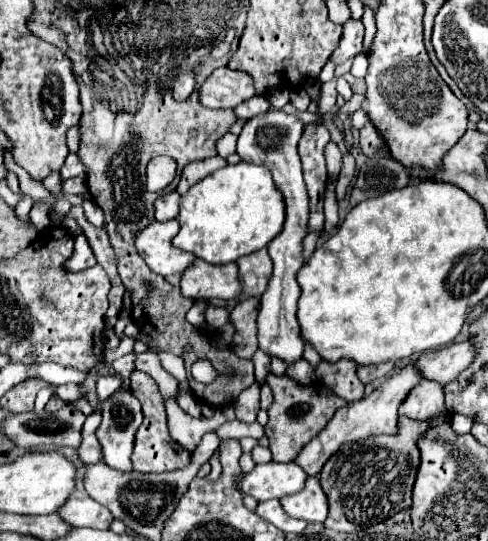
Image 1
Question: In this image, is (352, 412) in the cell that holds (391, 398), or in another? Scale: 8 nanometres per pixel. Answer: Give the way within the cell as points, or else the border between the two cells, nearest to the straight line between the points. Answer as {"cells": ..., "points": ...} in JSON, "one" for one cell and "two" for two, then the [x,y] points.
{"cells":"one","points":[[375,413]]}

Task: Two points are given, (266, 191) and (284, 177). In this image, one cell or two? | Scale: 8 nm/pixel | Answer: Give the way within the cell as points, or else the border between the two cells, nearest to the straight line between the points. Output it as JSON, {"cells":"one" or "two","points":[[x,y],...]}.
{"cells":"two","points":[[242,160],[268,167],[277,189],[285,196],[285,224],[281,233],[269,243],[267,248]]}

